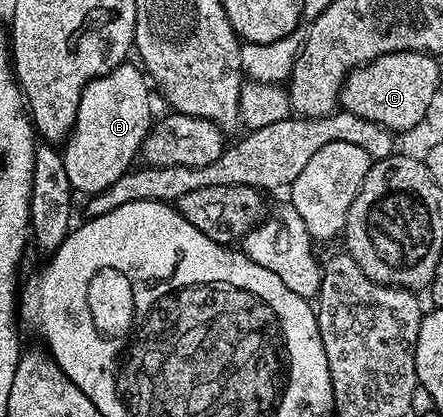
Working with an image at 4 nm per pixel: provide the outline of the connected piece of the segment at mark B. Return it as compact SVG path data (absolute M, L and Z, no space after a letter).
M133 62L122 63L108 74L92 80L82 91L74 127L61 152L71 188L75 192L83 191L83 196L89 197L108 189L112 181L131 170L139 158L142 142L150 132L151 84L143 68Z

